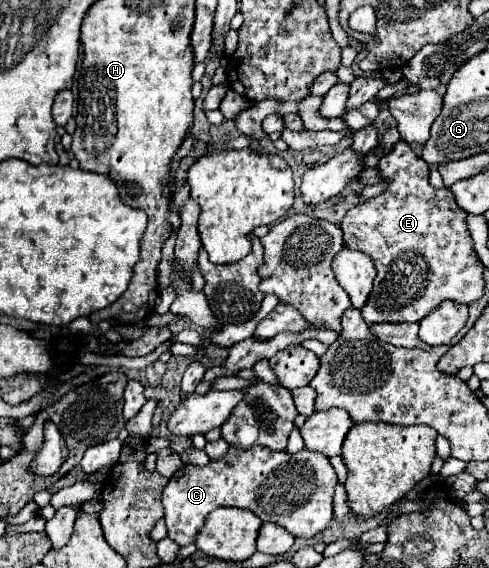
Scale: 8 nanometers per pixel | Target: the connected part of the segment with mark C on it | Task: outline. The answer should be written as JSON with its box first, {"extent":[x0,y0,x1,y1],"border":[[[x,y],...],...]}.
{"extent":[162,447,336,545],"border":[[[230,447],[222,459],[210,461],[206,467],[186,465],[168,481],[162,493],[168,537],[178,545],[194,543],[206,517],[216,507],[240,507],[256,513],[266,523],[270,521],[288,529],[294,537],[312,539],[334,517],[332,499],[336,485],[336,471],[324,455],[314,455],[306,449],[290,455],[266,447],[252,447],[248,451]]]}

